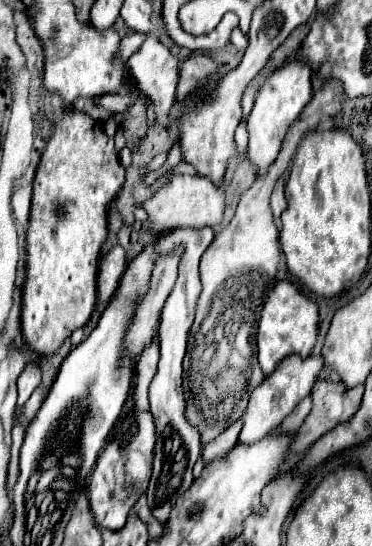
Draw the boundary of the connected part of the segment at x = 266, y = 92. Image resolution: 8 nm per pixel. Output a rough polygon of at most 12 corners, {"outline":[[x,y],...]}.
{"outline":[[297,54],[259,88],[247,158],[265,174],[311,100]]}

